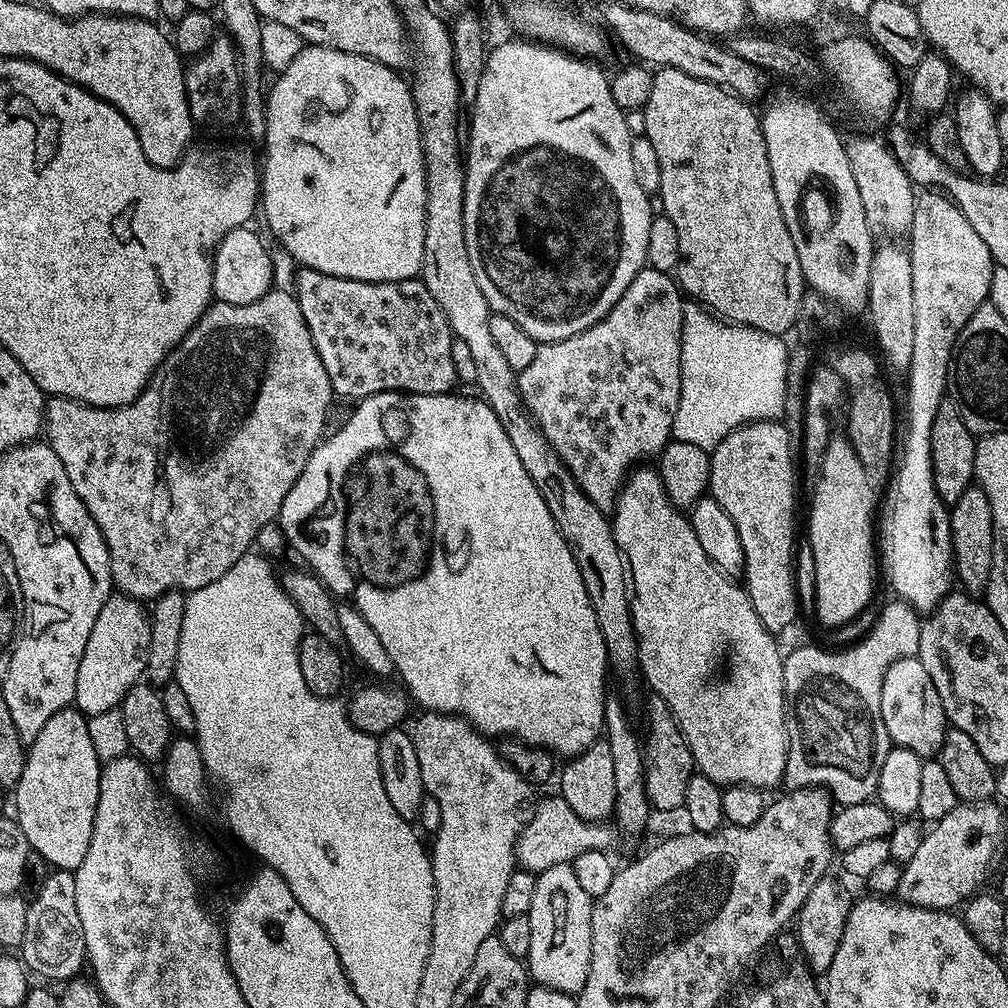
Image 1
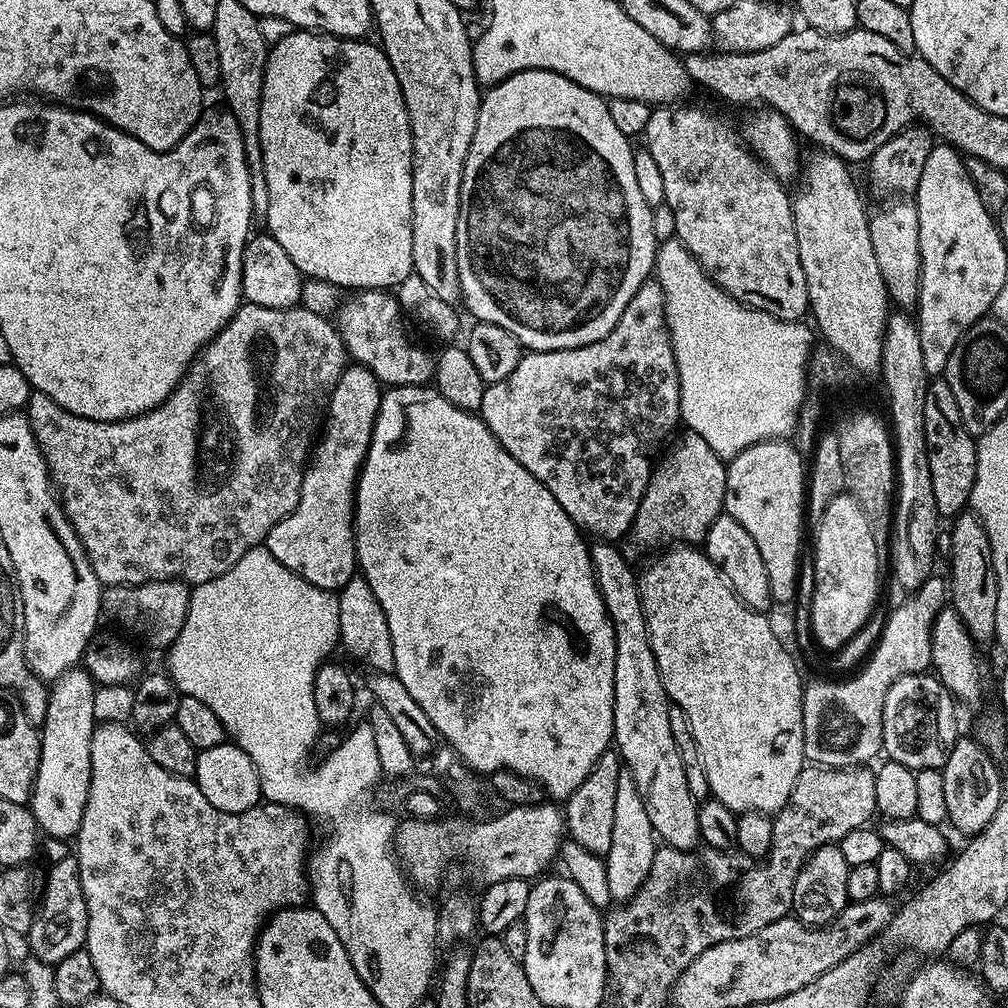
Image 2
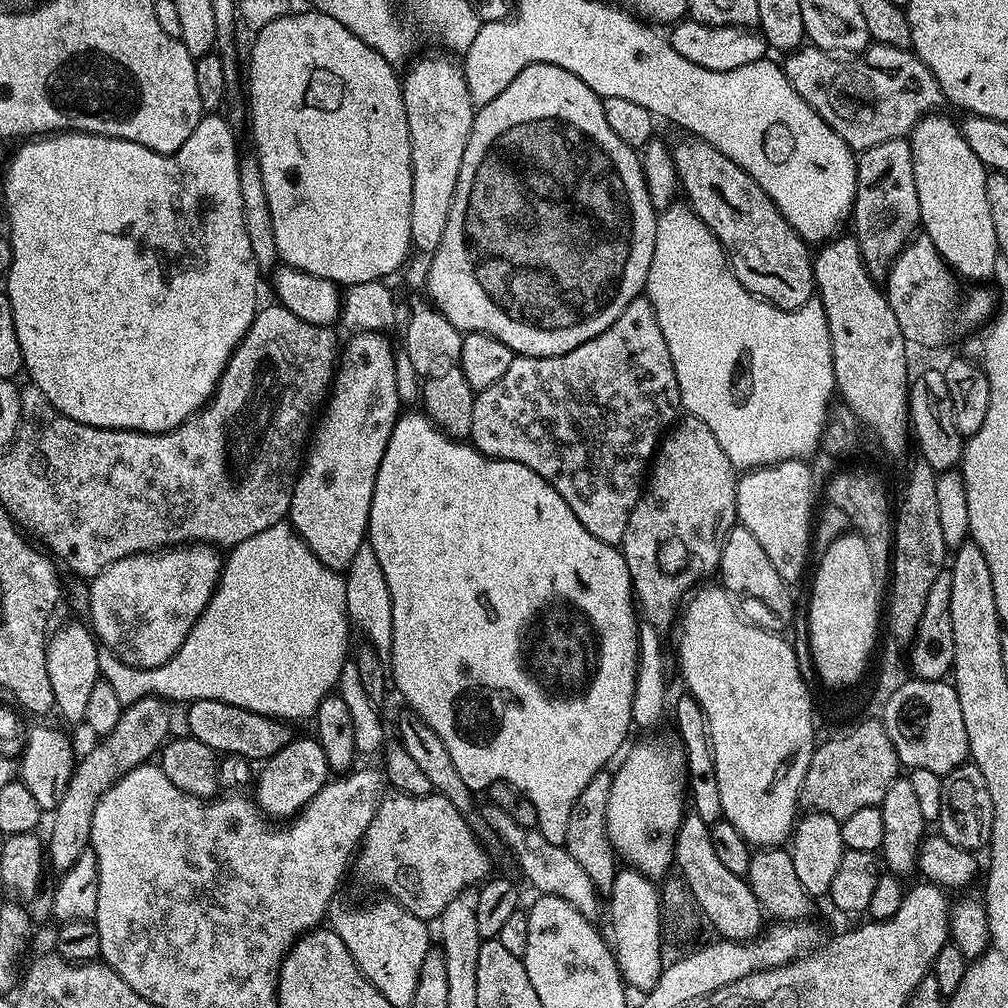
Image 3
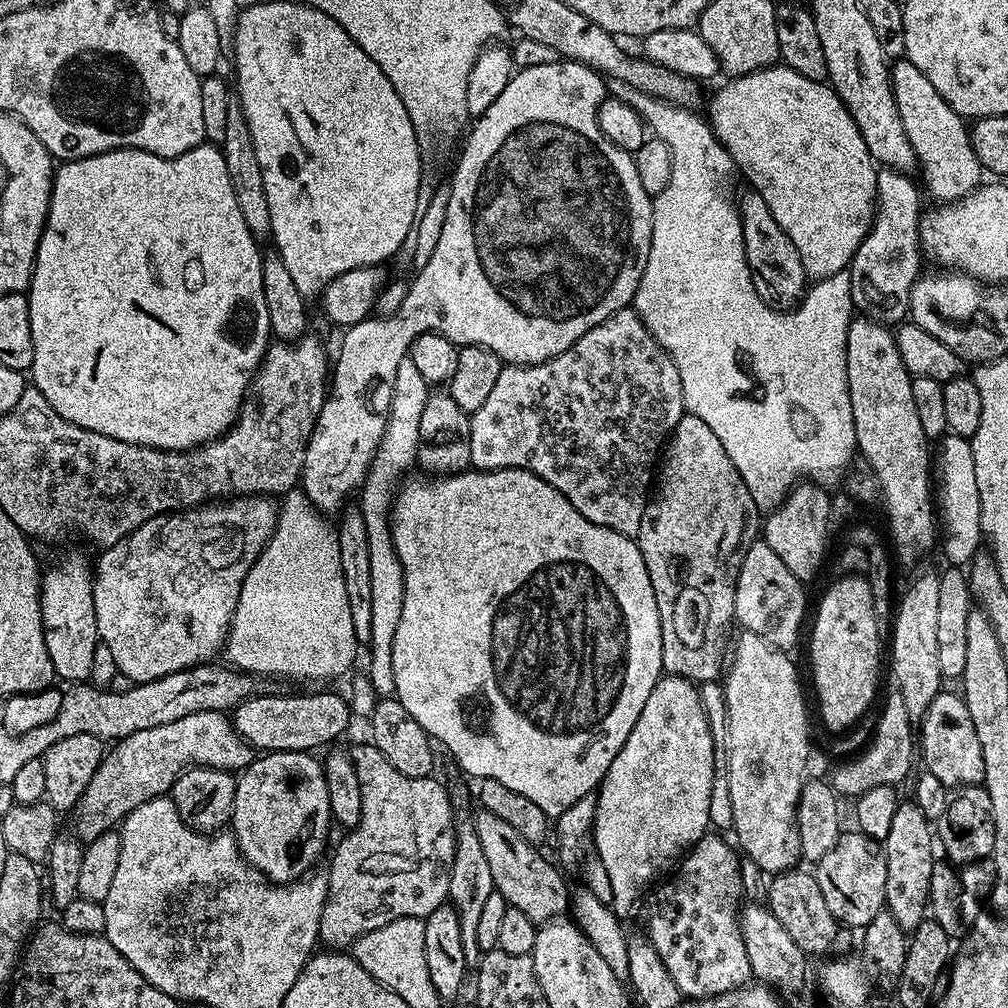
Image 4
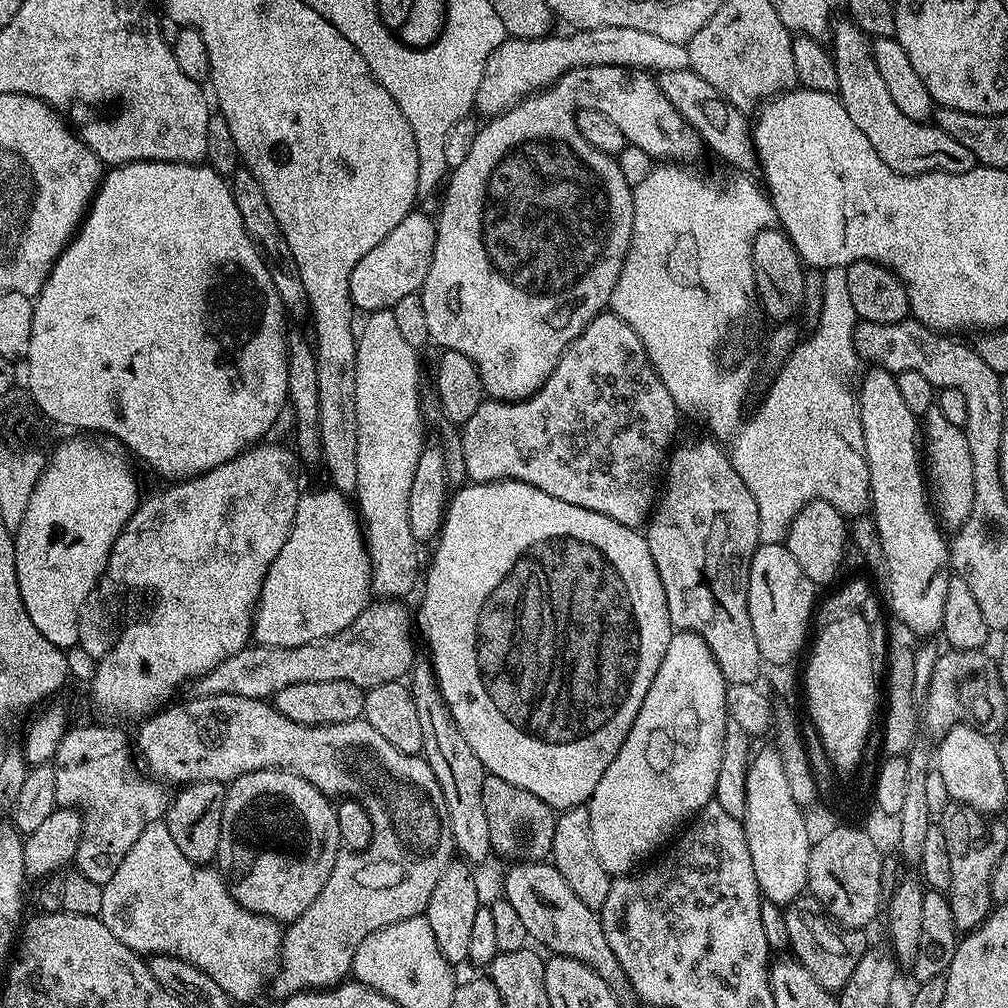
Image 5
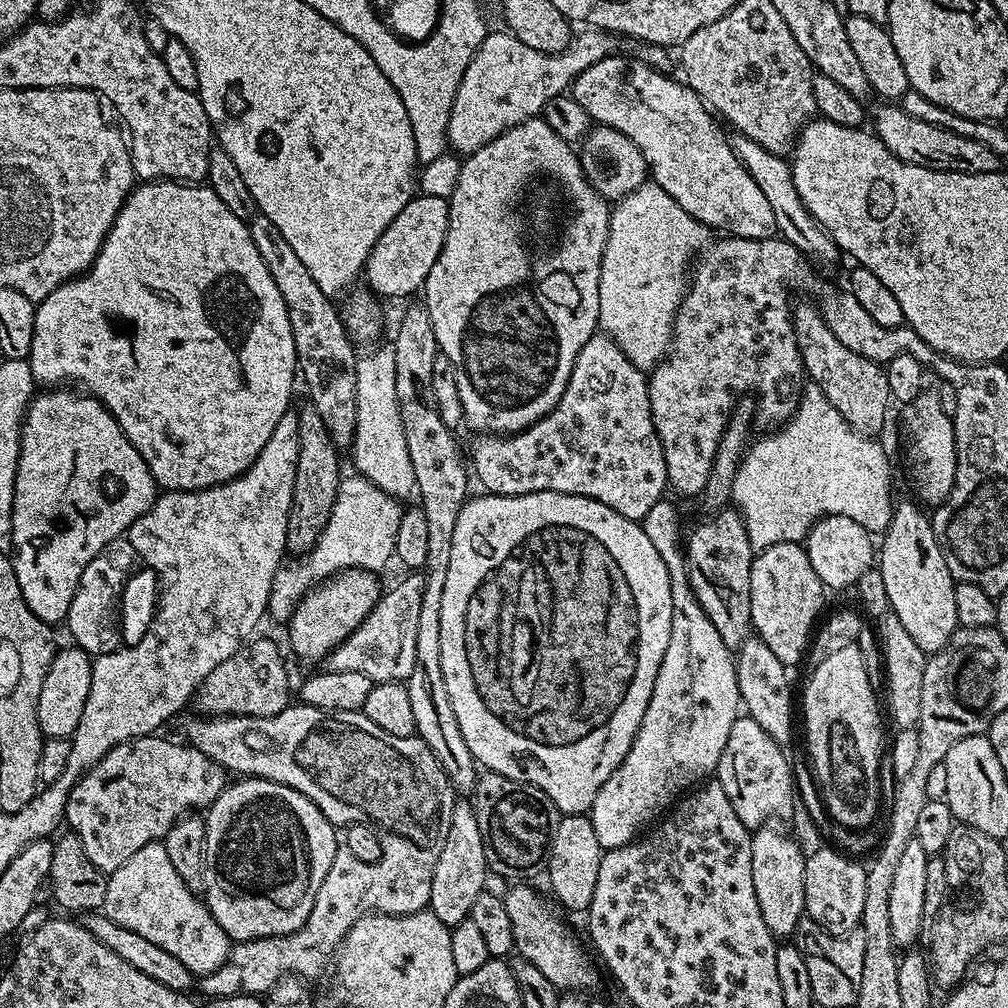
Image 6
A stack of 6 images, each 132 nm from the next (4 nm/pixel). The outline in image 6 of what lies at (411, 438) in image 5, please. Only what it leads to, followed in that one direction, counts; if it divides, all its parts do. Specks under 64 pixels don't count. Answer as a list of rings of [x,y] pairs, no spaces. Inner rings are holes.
[[[376,346],[371,350],[361,351],[356,358],[358,418],[350,455],[352,455],[353,462],[356,463],[355,471],[359,475],[374,482],[374,486],[378,486],[386,494],[405,498],[404,496],[413,495],[416,487],[414,465],[410,463],[410,450],[406,450],[406,434],[402,430],[402,414],[398,410],[398,390],[394,387],[394,350],[391,346],[380,347]]]

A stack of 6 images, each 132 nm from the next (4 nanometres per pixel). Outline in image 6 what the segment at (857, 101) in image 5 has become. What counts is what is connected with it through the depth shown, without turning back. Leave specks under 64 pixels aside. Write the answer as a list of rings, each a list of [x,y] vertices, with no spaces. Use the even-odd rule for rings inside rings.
[[[884,102],[876,112],[876,128],[874,135],[891,150],[899,159],[933,168],[939,172],[969,172],[970,174],[990,174],[1002,168],[1002,157],[994,154],[990,146],[982,146],[982,142],[974,142],[974,138],[962,138],[945,128],[930,126],[930,122],[918,122],[918,118],[910,118],[895,103]]]

